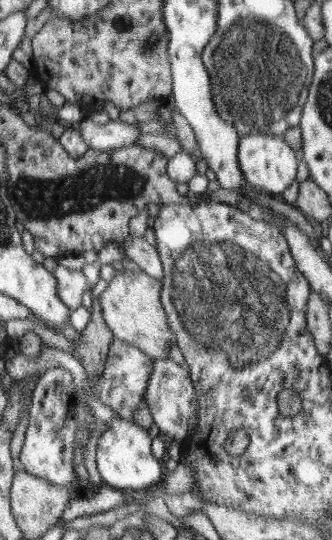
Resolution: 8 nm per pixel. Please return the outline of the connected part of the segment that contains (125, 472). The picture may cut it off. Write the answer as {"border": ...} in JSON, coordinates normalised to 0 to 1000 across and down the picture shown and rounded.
{"border":[[[352,772],[322,783],[322,793],[292,817],[289,865],[310,896],[370,909],[449,906],[488,893],[500,880],[494,854],[467,852],[455,837],[455,807],[404,776]]]}

